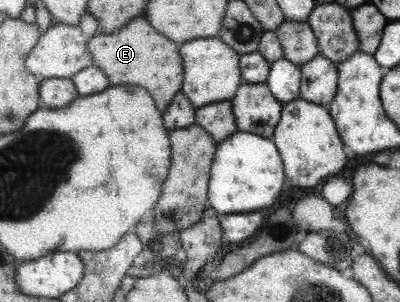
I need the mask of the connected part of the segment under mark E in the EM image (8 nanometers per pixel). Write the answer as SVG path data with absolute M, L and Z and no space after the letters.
M132 18L128 26L112 34L100 34L87 43L87 50L94 59L93 65L99 67L110 80L110 85L136 85L145 88L155 99L162 112L170 104L172 97L180 90L182 82L182 62L179 46L160 36L146 20Z

